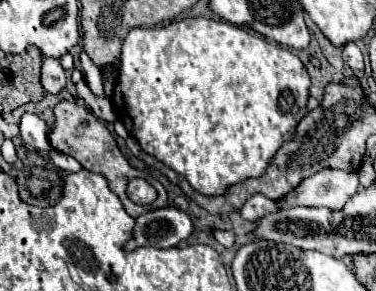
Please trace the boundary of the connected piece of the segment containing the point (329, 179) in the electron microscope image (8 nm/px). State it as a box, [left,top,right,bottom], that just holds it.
[278,168,358,210]

